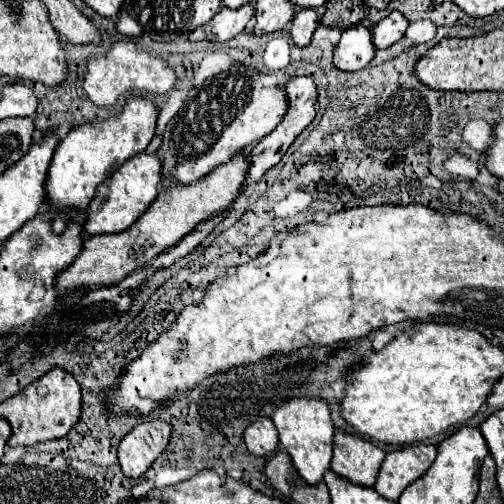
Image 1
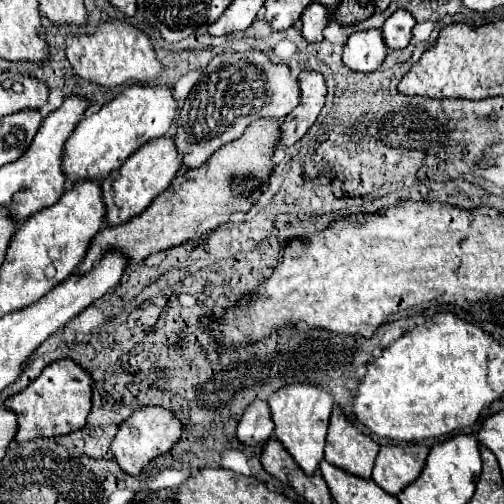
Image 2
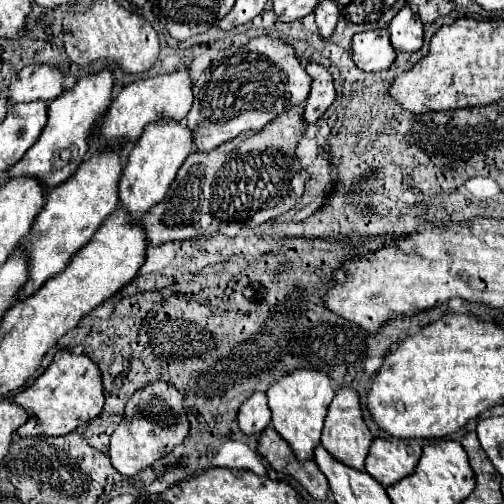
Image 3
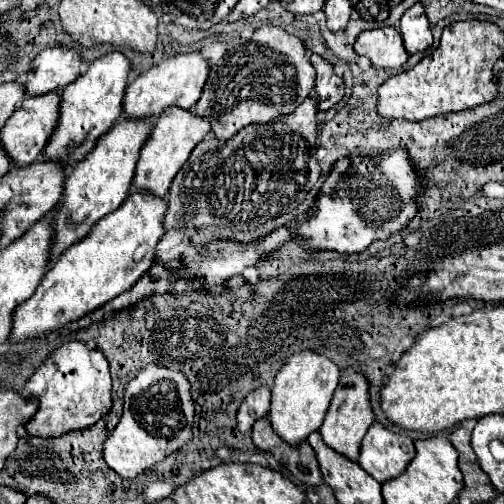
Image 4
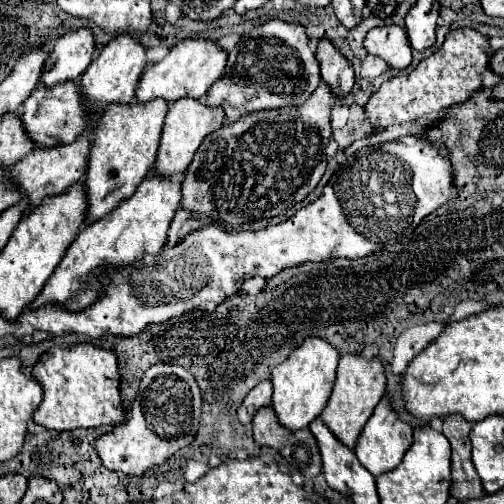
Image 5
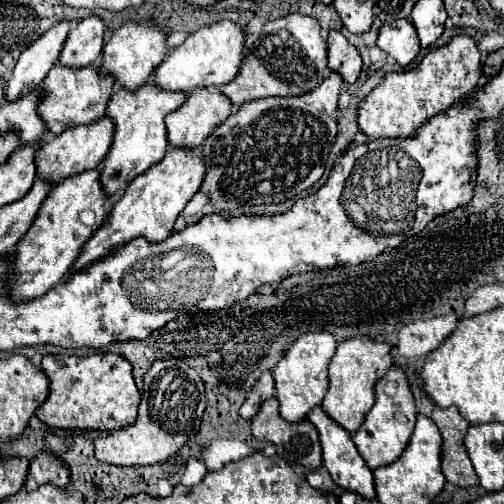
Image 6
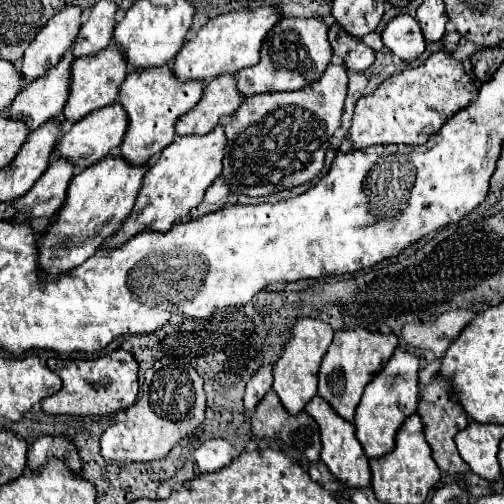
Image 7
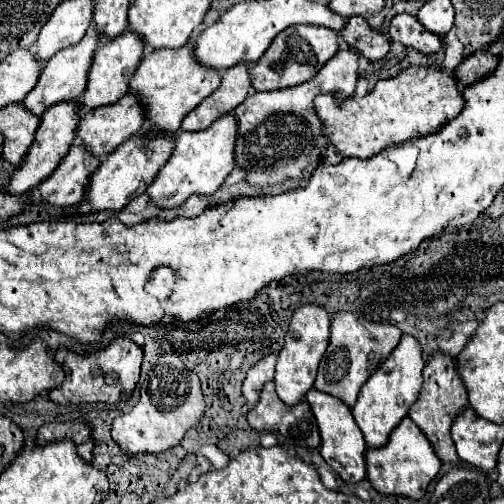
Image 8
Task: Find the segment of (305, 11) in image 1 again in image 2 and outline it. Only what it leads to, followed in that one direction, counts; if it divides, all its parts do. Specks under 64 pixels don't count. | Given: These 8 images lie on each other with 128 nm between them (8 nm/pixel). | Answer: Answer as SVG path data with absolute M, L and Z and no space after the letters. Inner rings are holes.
M312 2L304 16L302 16L302 34L308 42L322 42L324 40L324 28L328 26L330 20L330 12L328 8L324 8L318 2Z

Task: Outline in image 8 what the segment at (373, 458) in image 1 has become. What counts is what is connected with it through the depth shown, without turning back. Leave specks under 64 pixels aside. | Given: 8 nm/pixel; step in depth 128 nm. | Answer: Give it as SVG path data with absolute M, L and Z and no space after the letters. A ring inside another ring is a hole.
M338 312L332 318L330 342L320 362L314 388L340 398L348 406L354 406L362 384L370 378L370 372L372 372L370 358L388 358L388 354L398 346L400 338L402 338L402 332L394 324L376 324L376 322L368 322L366 318L354 312L352 314Z

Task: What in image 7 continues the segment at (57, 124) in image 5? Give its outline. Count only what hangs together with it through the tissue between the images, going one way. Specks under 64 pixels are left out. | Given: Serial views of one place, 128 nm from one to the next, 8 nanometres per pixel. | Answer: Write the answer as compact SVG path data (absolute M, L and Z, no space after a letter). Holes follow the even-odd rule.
M112 42L106 50L100 50L92 56L76 58L72 64L70 96L68 96L68 102L64 106L66 120L76 122L98 108L114 104L118 90L120 90L120 84L124 82L124 76L126 76L126 64L124 64L124 56L120 56L120 52L116 52L116 42Z

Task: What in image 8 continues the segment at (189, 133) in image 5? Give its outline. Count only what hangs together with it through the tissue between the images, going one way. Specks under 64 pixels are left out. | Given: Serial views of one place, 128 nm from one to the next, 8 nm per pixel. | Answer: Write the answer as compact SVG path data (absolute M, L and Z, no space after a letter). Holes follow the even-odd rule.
M236 64L222 74L222 84L212 96L204 98L198 108L194 108L184 120L182 130L206 130L214 120L232 112L238 104L244 102L252 84L248 74L248 64Z

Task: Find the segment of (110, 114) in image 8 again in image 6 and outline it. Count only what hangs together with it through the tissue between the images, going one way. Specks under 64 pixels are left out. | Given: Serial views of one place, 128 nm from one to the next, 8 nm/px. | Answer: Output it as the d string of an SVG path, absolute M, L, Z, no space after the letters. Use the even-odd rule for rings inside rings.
M106 116L104 120L96 120L96 124L88 124L88 128L68 128L68 132L62 132L60 136L56 136L38 150L36 154L38 178L58 184L68 176L100 166L102 158L108 154L108 148L112 146L112 132L114 132L112 122Z

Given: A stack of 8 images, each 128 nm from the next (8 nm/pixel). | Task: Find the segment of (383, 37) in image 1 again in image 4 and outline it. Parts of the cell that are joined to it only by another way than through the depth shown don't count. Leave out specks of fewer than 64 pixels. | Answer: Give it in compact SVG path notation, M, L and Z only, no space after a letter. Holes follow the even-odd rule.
M422 4L410 6L400 20L400 34L408 54L424 52L432 46L432 32Z

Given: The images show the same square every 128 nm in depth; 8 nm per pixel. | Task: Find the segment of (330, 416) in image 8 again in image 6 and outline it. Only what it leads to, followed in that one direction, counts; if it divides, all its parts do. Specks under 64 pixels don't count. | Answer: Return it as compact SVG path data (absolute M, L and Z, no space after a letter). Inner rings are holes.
M316 406L308 412L308 420L318 428L320 432L320 442L322 442L322 460L324 460L324 466L328 468L332 480L342 486L344 490L352 490L368 500L372 500L376 494L374 494L374 476L372 476L372 470L368 468L368 464L364 464L362 456L358 454L354 442L352 442L352 436L350 432L344 432L340 428L340 424L336 424L334 420L330 420L324 412L322 412L322 406Z

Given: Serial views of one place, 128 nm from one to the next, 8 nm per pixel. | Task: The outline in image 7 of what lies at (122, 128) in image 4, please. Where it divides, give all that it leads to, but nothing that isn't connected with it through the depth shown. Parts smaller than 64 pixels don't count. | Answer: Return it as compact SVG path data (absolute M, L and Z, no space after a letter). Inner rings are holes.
M164 64L164 68L152 68L150 72L132 72L130 68L124 84L120 86L120 104L128 112L130 120L124 142L120 146L122 156L130 164L148 164L154 154L158 156L158 152L162 152L174 140L176 120L190 108L194 108L200 102L202 94L204 82L176 80L170 64Z

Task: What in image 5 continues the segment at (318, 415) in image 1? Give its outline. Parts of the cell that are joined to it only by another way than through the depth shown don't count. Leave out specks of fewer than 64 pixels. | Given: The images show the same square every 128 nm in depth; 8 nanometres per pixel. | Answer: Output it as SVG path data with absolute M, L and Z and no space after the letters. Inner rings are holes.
M306 338L304 344L300 344L300 348L296 348L288 356L288 360L284 360L272 370L272 384L274 384L272 408L276 410L276 416L282 426L286 426L288 430L302 430L310 426L310 422L326 406L326 400L336 380L336 366L338 366L338 352L336 348L332 348L332 344L328 344L328 340Z

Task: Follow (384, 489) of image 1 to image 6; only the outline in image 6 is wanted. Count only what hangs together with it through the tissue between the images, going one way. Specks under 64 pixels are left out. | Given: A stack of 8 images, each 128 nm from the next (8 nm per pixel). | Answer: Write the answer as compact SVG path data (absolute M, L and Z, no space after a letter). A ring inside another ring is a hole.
M392 366L376 384L376 402L370 408L370 412L364 418L364 424L358 428L358 432L352 436L360 456L366 460L366 464L374 470L384 464L392 464L406 448L412 430L416 424L416 408L414 408L414 396L412 388L406 376L406 366ZM388 380L394 380L398 384L398 390L394 396L388 396L384 392L384 384Z

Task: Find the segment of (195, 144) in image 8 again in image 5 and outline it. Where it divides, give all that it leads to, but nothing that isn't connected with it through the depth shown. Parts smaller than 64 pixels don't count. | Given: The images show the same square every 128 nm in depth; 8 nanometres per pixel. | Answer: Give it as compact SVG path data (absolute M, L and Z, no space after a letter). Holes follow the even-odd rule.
M156 174L146 176L138 184L136 192L130 198L122 200L116 206L116 210L88 224L76 236L76 240L66 250L60 266L56 268L56 272L52 274L52 278L48 280L48 284L44 286L44 290L40 292L40 296L30 308L40 308L44 304L62 304L66 310L68 308L84 310L92 302L96 302L98 296L102 294L102 288L98 286L100 278L96 274L98 266L104 266L104 272L108 272L108 264L110 264L110 270L116 270L124 264L138 262L144 252L160 254L160 250L166 244L166 230L176 210L180 208L180 200L182 200L180 192L182 192L180 178L156 176Z

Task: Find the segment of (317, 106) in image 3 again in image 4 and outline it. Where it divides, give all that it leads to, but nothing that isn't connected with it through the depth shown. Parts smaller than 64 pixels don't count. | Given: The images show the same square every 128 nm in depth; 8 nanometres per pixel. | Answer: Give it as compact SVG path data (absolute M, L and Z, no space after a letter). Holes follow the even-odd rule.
M312 54L312 66L318 72L314 88L318 94L318 110L330 110L344 96L344 80L334 72L334 66L318 54Z

